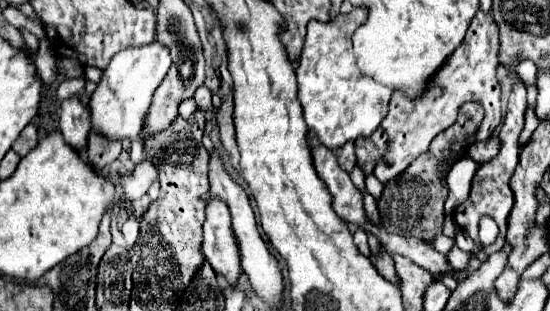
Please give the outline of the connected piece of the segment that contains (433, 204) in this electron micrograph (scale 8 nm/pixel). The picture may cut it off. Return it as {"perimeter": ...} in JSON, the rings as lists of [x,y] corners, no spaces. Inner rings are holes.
{"perimeter":[[[468,102],[462,106],[458,120],[452,128],[448,128],[444,134],[438,134],[436,140],[430,144],[430,148],[404,170],[398,178],[386,184],[380,200],[378,200],[378,210],[382,216],[382,226],[388,232],[402,234],[402,236],[416,236],[426,242],[432,242],[436,236],[442,234],[442,220],[444,220],[444,200],[448,196],[448,188],[442,184],[440,176],[440,164],[444,158],[450,158],[450,144],[452,140],[466,140],[476,132],[476,128],[482,122],[482,108],[474,102]]]}

